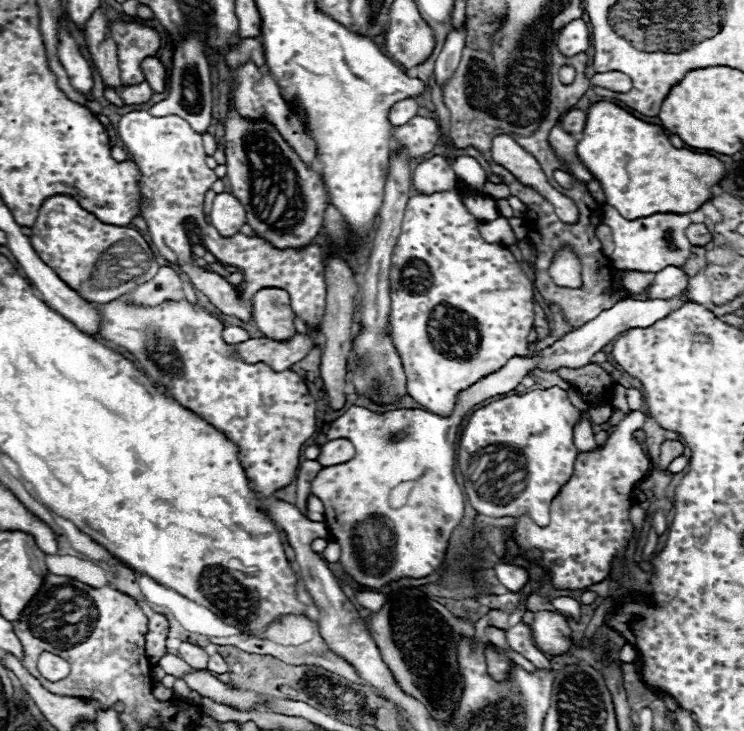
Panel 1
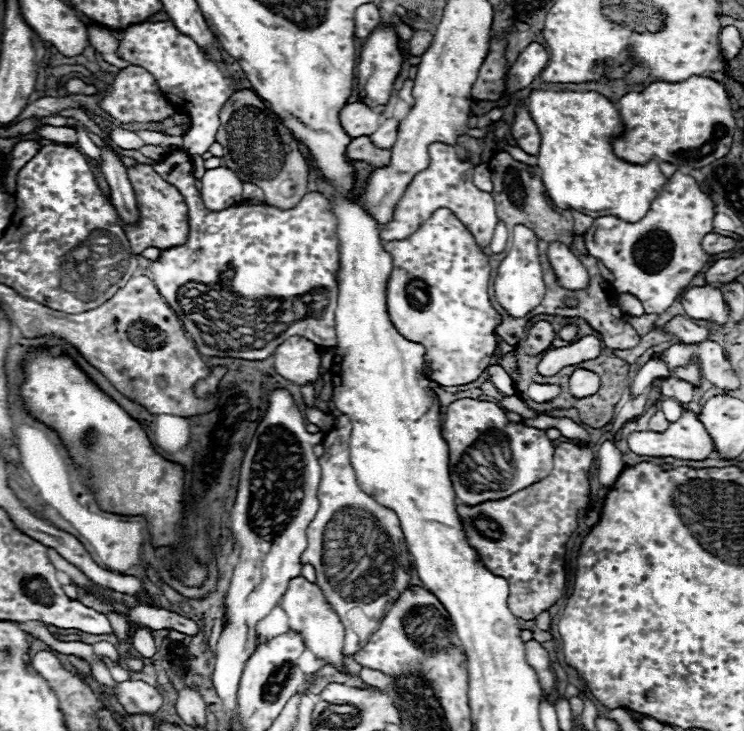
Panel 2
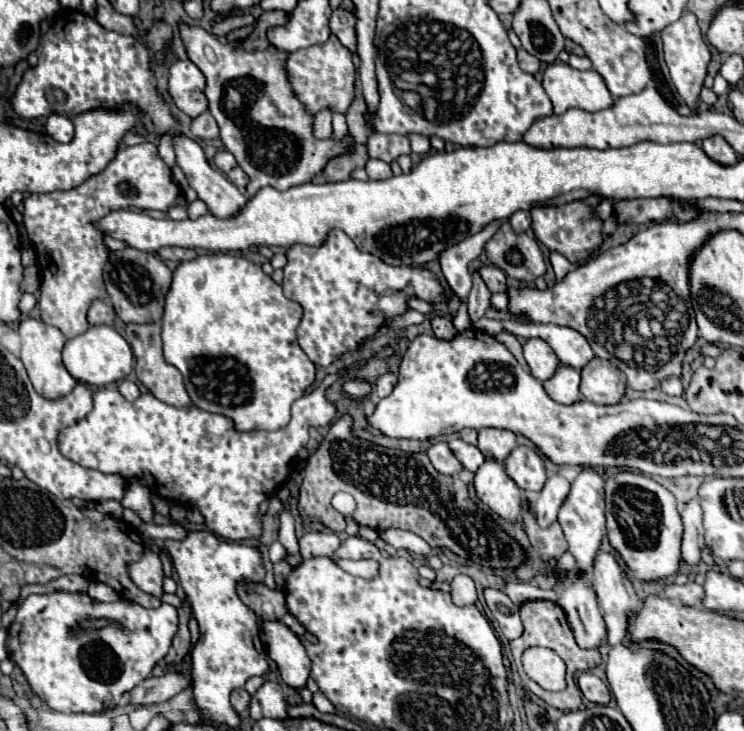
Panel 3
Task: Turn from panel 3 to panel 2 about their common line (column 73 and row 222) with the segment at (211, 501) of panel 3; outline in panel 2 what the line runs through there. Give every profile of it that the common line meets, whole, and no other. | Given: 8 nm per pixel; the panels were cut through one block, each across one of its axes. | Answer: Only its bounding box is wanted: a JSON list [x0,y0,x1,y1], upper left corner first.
[384,210,500,386]

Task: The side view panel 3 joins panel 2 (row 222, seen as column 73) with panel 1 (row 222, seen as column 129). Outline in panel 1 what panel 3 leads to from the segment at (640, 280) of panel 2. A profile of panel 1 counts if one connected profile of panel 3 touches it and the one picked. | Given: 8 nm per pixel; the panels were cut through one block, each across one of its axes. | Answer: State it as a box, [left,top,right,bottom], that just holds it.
[602,204,692,272]

